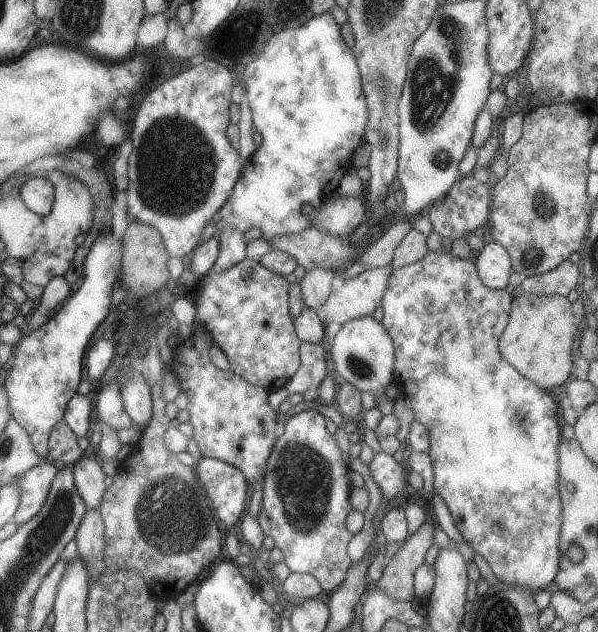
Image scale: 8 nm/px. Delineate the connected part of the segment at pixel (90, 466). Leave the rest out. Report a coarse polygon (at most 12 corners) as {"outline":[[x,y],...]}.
{"outline":[[94,459],[71,467],[74,484],[87,510],[99,511],[105,474]]}

